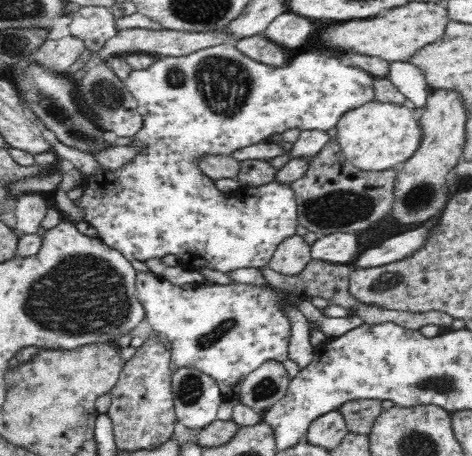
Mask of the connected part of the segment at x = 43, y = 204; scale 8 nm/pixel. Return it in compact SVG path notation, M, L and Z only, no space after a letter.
M39 193L21 194L14 202L17 224L14 230L24 234L38 232L40 223L46 216L49 203Z

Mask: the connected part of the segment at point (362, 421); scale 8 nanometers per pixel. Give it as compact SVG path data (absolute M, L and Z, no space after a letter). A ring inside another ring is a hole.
M364 399L348 401L338 411L345 418L350 433L369 435L376 418L384 410L381 400Z

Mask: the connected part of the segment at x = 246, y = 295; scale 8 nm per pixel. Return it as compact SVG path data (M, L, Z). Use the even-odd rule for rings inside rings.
M137 273L135 289L143 309L146 322L152 330L171 344L171 364L174 370L195 368L210 376L224 394L237 396L241 382L263 362L276 360L283 363L289 359L288 345L291 324L285 312L279 308L281 298L274 291L262 287L234 283L231 285L212 284L183 290L170 284L163 276L153 273Z

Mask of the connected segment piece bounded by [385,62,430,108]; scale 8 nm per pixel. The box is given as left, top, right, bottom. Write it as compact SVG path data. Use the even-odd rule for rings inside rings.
M389 62L385 76L404 96L418 108L424 108L430 92L420 69L408 62Z

